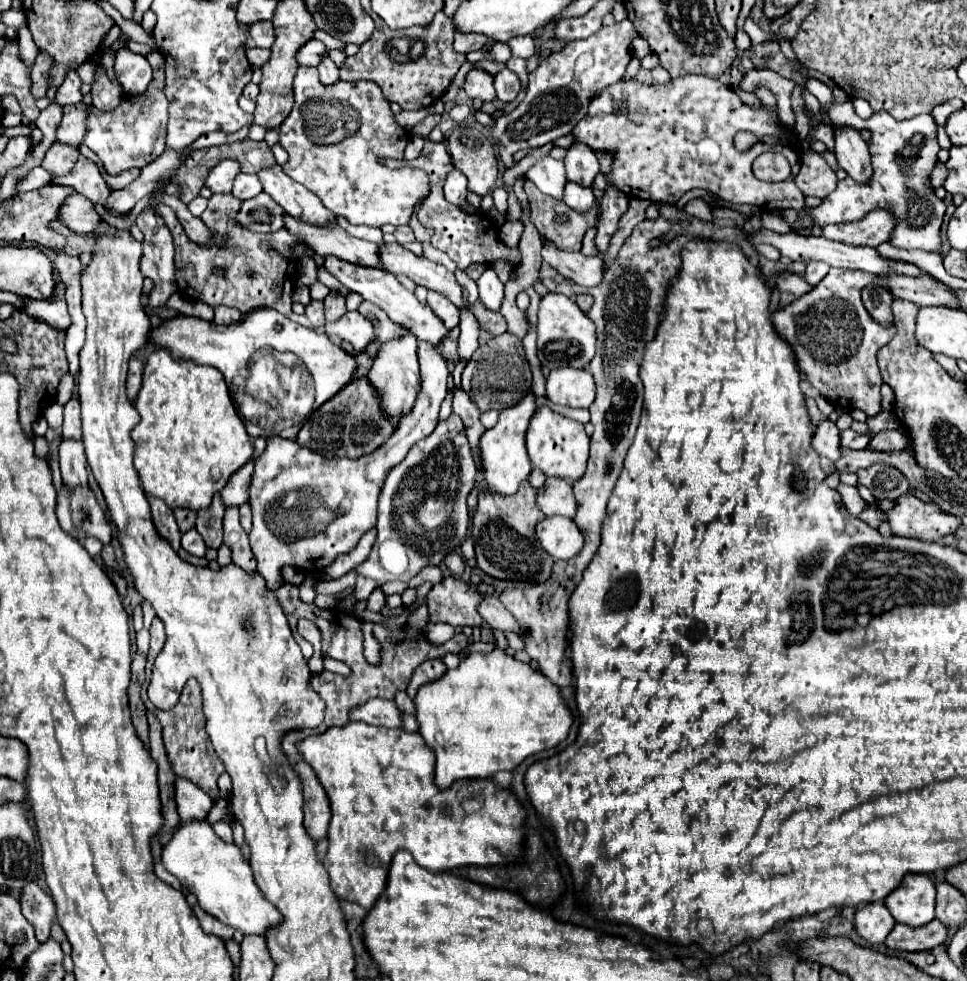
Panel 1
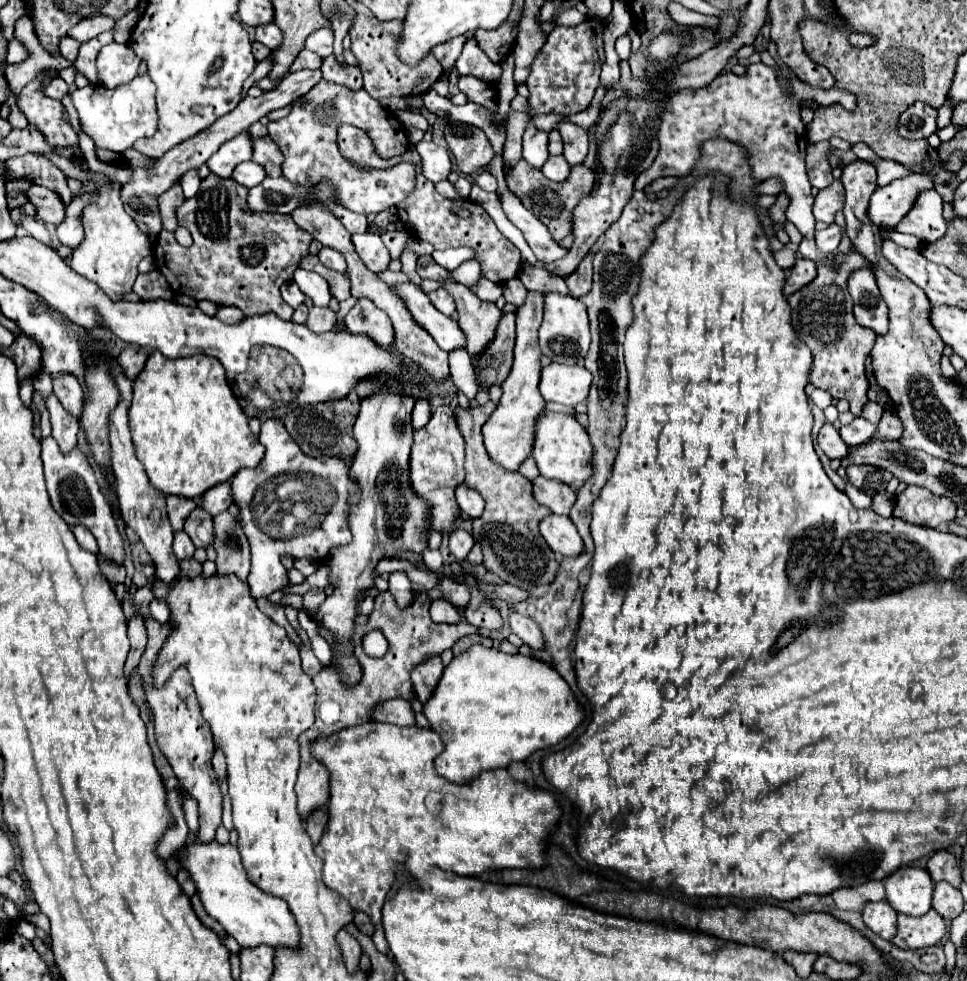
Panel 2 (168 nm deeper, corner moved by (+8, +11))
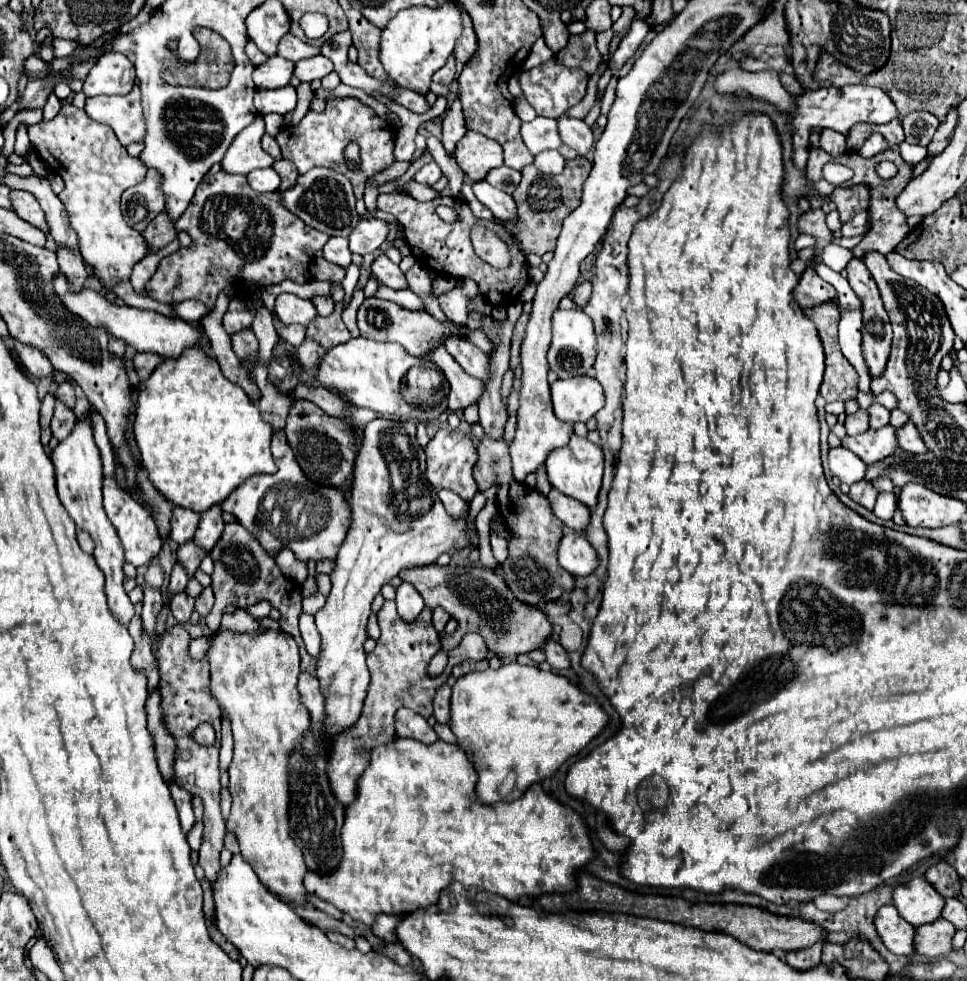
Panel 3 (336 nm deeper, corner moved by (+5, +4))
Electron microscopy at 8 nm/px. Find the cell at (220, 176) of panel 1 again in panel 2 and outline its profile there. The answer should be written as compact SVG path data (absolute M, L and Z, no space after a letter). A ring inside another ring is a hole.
M243 132L243 136L235 136L219 146L219 150L207 160L207 166L219 178L229 178L237 164L251 160L251 134Z

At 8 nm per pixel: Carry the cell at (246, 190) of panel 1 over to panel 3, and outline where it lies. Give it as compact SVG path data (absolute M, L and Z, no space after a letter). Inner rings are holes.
M256 169L256 171L248 173L248 183L254 191L270 193L270 191L278 191L280 175L274 169Z

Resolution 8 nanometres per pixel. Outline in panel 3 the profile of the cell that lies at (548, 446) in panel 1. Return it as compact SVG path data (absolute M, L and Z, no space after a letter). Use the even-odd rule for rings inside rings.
M572 435L570 443L566 447L552 451L546 459L546 471L548 471L548 479L550 479L552 487L572 499L578 499L580 503L584 503L590 509L594 509L598 503L598 491L602 485L602 469L604 469L602 449L594 443L590 443L586 437L578 437L578 435Z

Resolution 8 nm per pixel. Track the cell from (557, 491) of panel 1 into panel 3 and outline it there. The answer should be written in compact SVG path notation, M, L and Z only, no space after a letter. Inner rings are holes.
M552 489L548 493L550 505L554 515L570 529L574 531L586 531L588 523L590 523L590 509L582 507L582 503L578 503L576 499L570 499L566 495L562 495L560 491Z

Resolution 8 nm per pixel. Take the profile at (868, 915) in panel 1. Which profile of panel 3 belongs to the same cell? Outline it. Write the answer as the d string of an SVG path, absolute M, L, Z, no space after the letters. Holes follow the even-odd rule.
M884 905L876 913L876 929L884 941L884 945L896 955L912 955L914 953L914 933L916 927L900 917L894 905Z

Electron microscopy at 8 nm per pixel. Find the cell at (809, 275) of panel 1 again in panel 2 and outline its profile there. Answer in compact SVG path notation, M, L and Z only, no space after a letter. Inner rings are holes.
M831 224L829 228L815 232L815 244L819 252L825 252L825 254L835 252L839 246L839 240L841 240L841 228L837 224Z

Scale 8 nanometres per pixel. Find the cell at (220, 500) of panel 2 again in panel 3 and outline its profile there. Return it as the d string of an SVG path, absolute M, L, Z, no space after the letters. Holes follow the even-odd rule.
M210 507L210 511L204 511L200 515L200 525L198 531L194 535L194 543L206 551L210 551L216 541L220 539L224 529L224 521L222 521L222 509L220 507Z

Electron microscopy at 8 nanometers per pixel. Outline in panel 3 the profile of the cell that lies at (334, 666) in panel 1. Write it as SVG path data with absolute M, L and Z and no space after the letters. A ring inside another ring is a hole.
M308 613L300 615L300 635L304 639L306 651L312 657L316 657L318 651L320 651L320 635L318 635L318 629L316 629L316 623L314 623L314 615L308 615Z

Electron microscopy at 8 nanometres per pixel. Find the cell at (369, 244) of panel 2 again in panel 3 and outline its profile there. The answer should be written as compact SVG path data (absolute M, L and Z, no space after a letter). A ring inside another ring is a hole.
M384 243L382 245L382 253L380 257L376 257L374 265L372 265L372 273L380 279L380 283L392 287L392 289L406 289L408 283L406 283L406 277L404 273L400 271L400 267L396 263L392 263L386 255L384 255L384 249L392 247L392 243Z

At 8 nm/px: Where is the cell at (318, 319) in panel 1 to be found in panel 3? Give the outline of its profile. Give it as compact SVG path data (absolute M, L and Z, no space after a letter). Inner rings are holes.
M274 317L274 329L278 333L278 337L290 345L300 345L306 337L306 329L298 327L298 325L282 325L276 317Z

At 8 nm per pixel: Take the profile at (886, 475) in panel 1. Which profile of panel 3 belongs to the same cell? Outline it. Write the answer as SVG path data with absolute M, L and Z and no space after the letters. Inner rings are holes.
M862 481L862 483L854 483L854 487L850 487L848 497L854 503L858 503L858 505L866 507L868 511L872 511L874 503L876 503L876 497L878 497L878 491L872 487L870 481Z

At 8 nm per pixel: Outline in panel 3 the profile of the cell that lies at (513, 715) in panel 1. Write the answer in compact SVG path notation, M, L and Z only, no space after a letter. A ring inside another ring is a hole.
M518 663L502 665L496 671L486 669L460 677L452 689L450 711L450 729L458 737L458 745L466 751L468 759L476 767L476 791L484 803L514 801L522 797L532 783L552 777L566 759L578 755L610 723L610 717L600 703L592 695L580 691L566 677Z

